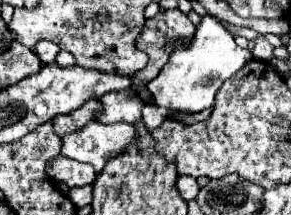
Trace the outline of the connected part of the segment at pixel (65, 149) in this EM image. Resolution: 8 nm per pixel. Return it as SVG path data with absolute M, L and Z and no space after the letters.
M90 122L86 124L82 130L78 132L72 132L68 136L62 138L62 154L70 160L76 160L76 162L86 162L86 164L92 164L96 174L102 172L104 164L122 154L126 150L126 146L138 142L138 134L136 134L136 128L130 126L130 124L102 124L102 122Z

